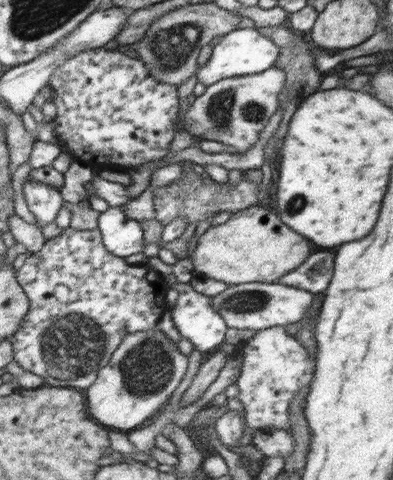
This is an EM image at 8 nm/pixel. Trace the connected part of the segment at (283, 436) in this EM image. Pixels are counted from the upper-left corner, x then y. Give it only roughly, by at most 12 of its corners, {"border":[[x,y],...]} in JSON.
{"border":[[260,427],[251,442],[263,457],[292,452],[294,441],[282,428]]}

